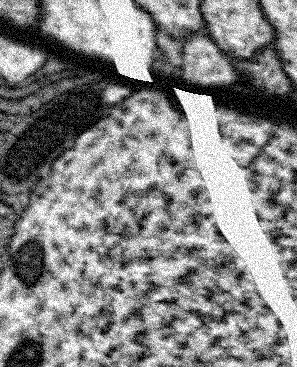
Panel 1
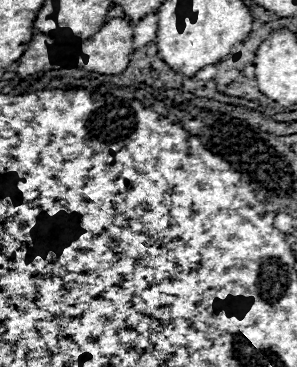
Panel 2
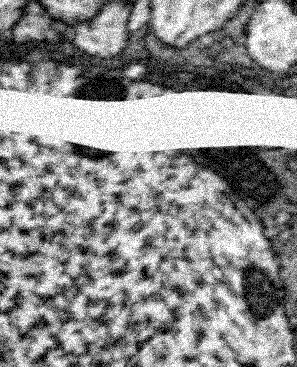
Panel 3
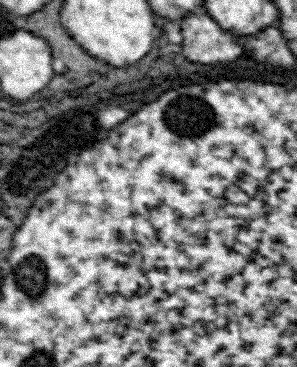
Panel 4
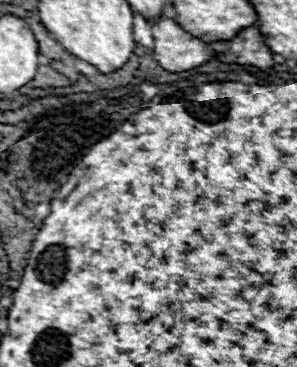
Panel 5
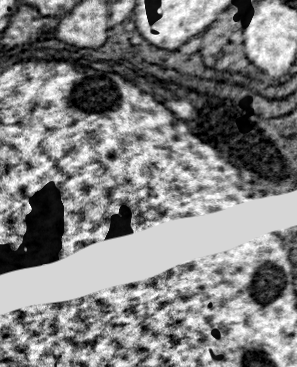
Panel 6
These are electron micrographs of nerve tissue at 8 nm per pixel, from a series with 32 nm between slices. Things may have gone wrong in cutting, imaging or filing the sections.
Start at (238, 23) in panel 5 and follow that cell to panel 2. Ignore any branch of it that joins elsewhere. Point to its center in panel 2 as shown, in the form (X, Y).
(77, 8)

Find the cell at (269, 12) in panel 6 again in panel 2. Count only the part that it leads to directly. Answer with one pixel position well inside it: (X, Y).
(283, 69)

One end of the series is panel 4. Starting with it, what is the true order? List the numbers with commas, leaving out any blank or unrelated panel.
4, 1, 6, 2, 5, 3

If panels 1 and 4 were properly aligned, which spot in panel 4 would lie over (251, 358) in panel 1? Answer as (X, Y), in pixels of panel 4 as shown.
(253, 366)

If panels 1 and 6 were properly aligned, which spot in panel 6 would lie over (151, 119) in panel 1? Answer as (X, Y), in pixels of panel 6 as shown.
(142, 125)

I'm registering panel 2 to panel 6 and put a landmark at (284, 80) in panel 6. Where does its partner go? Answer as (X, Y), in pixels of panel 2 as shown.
(294, 108)

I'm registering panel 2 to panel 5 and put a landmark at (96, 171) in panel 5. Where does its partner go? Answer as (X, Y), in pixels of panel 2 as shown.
(226, 190)

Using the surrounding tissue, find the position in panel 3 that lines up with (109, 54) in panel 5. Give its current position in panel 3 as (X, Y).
(175, 30)

